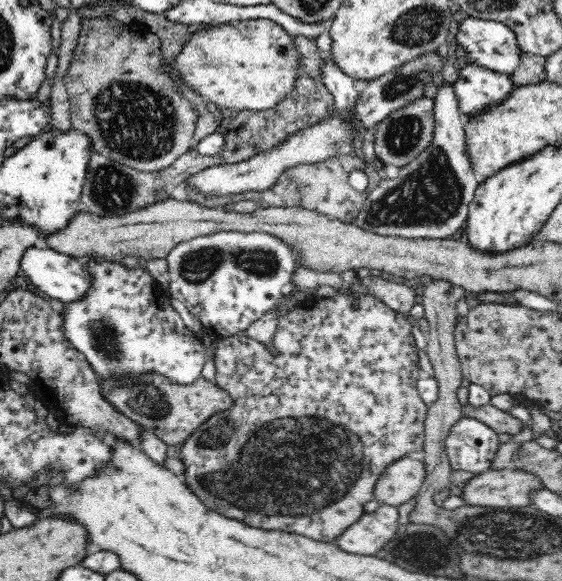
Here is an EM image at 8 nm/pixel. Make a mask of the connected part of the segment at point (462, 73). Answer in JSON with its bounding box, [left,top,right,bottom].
[454,63,514,117]

